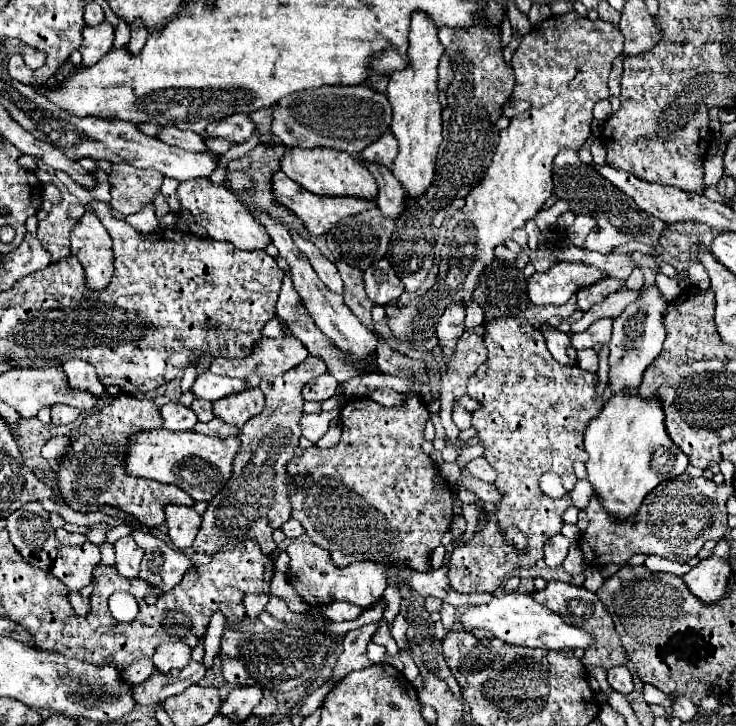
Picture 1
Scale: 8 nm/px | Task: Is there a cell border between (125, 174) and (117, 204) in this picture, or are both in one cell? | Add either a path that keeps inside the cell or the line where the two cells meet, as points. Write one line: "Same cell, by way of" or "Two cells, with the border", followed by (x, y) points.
Same cell, by way of (119, 180)

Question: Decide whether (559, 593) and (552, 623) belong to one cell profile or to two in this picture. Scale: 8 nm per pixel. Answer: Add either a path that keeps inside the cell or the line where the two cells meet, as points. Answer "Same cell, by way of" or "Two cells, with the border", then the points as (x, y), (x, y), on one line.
Two cells, with the border (530, 592), (536, 602), (543, 604), (548, 610), (561, 616), (562, 620), (591, 634)

